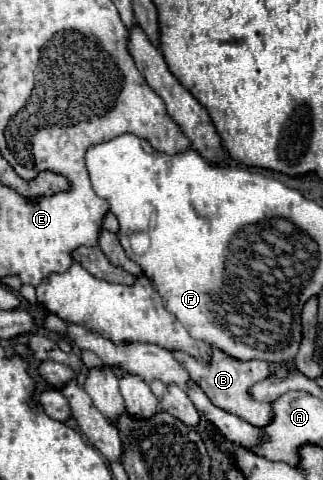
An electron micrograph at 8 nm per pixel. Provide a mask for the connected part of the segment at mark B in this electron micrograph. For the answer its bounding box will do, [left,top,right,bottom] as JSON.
[170,347,274,427]

